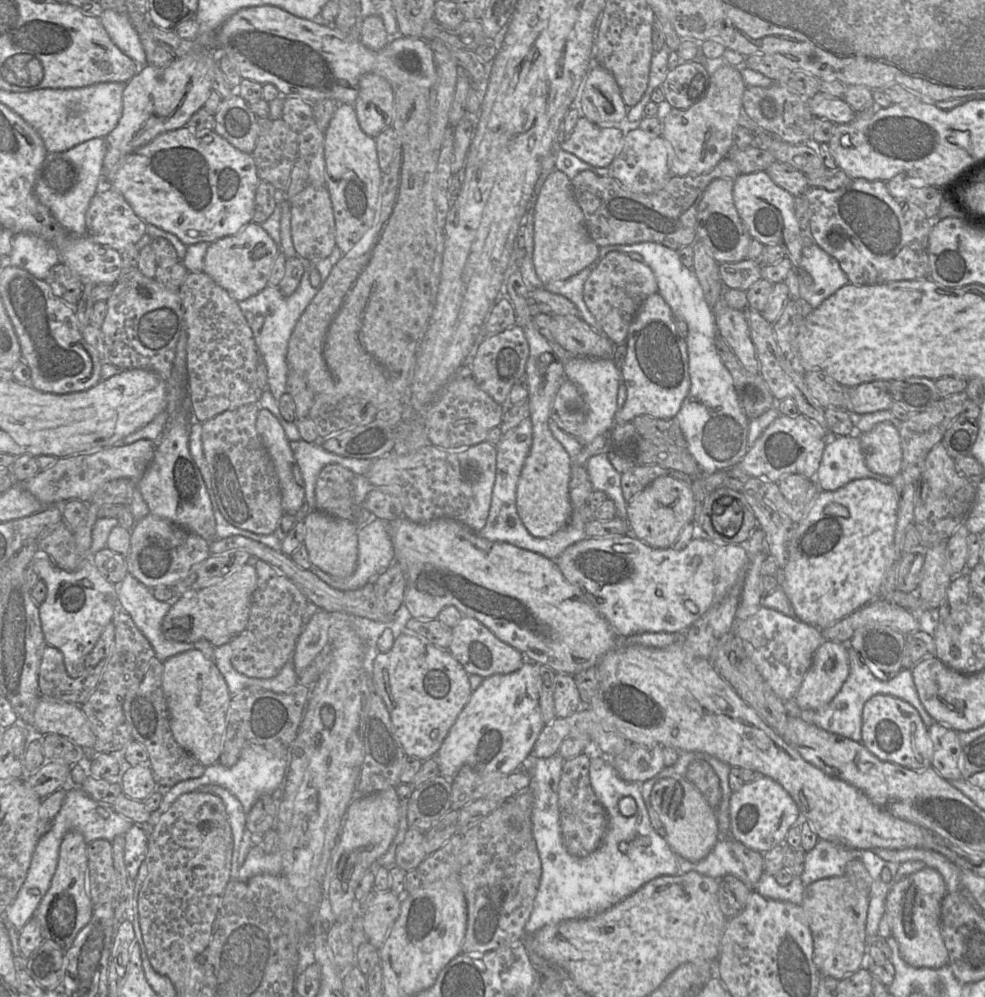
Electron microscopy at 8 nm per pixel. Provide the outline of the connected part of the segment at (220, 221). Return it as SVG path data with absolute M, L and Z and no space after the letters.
M188 126L158 135L148 144L127 155L109 182L146 224L169 232L186 245L213 243L235 235L252 222L254 201L261 180L252 154L242 152L214 130L193 131Z

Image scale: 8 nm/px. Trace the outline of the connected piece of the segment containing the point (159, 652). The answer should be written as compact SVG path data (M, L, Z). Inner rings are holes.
M130 573L126 575L121 584L115 585L117 585L118 588L119 606L121 606L131 616L137 628L150 642L155 652L155 658L164 663L167 659L169 659L169 657L176 654L189 650L199 650L206 658L214 661L215 646L213 646L209 641L205 639L188 643L168 640L164 637L162 633L162 622L169 609L171 608L171 605L174 603L176 596L174 596L172 600L168 600L166 602L158 601L154 597L152 590L140 583Z

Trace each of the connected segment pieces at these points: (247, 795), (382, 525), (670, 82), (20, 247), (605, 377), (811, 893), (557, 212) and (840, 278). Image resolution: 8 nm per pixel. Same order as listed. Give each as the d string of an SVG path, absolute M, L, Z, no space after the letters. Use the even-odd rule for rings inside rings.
M251 745L244 748L238 761L226 767L219 762L207 766L201 776L183 780L172 787L163 790L163 798L159 808L150 814L150 818L145 826L147 832L159 821L161 815L185 793L198 790L201 786L208 784L219 785L229 790L242 804L244 813L247 815L255 801L263 794L272 794L284 781L287 771L288 756L277 756L261 745Z
M372 516L372 519L358 527L357 565L350 576L334 577L313 565L310 571L330 587L343 591L355 590L373 581L395 561L390 526L390 521Z
M701 60L683 62L670 70L661 88L671 107L688 109L706 96L709 85L710 72Z
M19 233L13 237L12 251L6 263L45 280L50 269L60 263L60 256L46 240L32 234Z
M568 357L564 361L563 367L566 378L579 388L586 401L587 416L575 436L563 432L551 419L549 420L549 429L571 459L574 459L580 453L582 446L591 443L599 435L608 434L615 424L614 419L618 411L617 391L622 382L622 374L611 358Z
M846 875L817 880L805 887L801 906L813 938L813 962L821 977L841 980L866 963L866 932L869 895L861 892Z
M560 170L546 178L536 201L534 213L533 264L543 283L565 280L590 265L599 256L599 246L591 238L583 212L572 190L571 180Z
M810 230L802 231L802 258L798 267L788 273L785 283L789 288L789 299L801 300L813 309L838 289L847 285L849 279L841 269L839 262L825 252L814 240ZM799 270L804 270L813 278L812 285L802 282Z

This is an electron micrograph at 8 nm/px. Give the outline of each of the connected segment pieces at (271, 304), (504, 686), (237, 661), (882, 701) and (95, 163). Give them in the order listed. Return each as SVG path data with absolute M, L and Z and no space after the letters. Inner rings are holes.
M335 246L332 253L325 259L314 262L307 262L305 271L301 277L296 291L288 296L283 296L278 287L267 285L258 294L239 303L239 308L251 329L254 343L259 353L260 359L267 368L267 390L269 390L278 402L280 397L286 392L286 381L289 367L286 360L288 341L292 331L309 303L318 293L324 284L334 265L343 257L341 250ZM317 269L320 273L320 286L313 287L310 283L310 270Z
M528 660L517 671L486 677L471 693L435 755L439 775L451 780L464 765L481 773L519 770L529 760L544 725L539 705L538 664Z
M258 560L254 565L257 585L252 594L249 619L242 632L229 642L231 664L251 678L272 678L292 659L296 641L303 629L303 614L308 599L297 586L273 565Z
M876 694L866 701L862 712L861 742L877 758L913 770L931 766L933 745L928 727L909 702L887 694Z
M94 138L64 152L48 153L42 164L35 193L58 223L71 234L86 235L86 213L93 196L103 185L105 154L105 138Z

